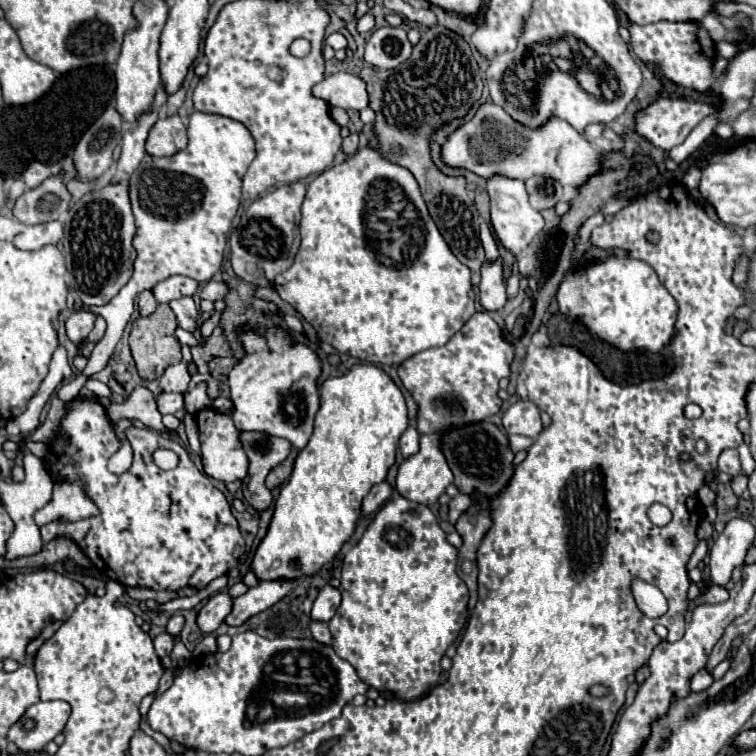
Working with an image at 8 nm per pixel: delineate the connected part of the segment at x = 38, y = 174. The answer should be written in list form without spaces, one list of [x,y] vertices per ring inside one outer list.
[[[32,161],[32,163],[28,165],[28,169],[22,173],[24,183],[26,183],[28,189],[40,187],[40,185],[42,185],[48,177],[52,177],[52,175],[54,175],[52,169],[50,169],[48,165],[44,165],[44,163],[38,163],[38,161]]]

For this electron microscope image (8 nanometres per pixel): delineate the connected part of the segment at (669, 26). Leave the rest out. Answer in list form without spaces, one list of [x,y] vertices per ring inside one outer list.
[[[658,21],[652,25],[630,25],[630,49],[632,53],[644,61],[658,65],[662,75],[672,83],[706,93],[712,89],[712,63],[716,57],[714,41],[710,39],[708,31],[696,21],[672,23],[672,21]]]

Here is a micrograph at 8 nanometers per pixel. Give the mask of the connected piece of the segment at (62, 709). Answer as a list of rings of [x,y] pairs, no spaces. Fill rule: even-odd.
[[[40,701],[34,703],[22,717],[8,729],[8,741],[16,743],[18,749],[30,753],[30,751],[42,751],[66,725],[70,717],[70,705],[64,701]]]

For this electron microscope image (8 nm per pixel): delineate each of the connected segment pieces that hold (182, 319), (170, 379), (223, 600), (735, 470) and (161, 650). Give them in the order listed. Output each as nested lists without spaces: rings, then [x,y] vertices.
[[[180,297],[176,301],[170,301],[170,307],[172,307],[176,321],[182,329],[188,329],[192,333],[198,331],[198,323],[196,323],[198,321],[198,309],[196,309],[192,297]]]
[[[180,345],[180,351],[182,351],[182,361],[178,365],[172,365],[164,371],[164,375],[160,377],[160,387],[162,391],[168,391],[168,393],[186,393],[188,391],[188,383],[190,383],[190,375],[186,371],[192,355],[190,355],[190,347],[188,345]]]
[[[220,591],[216,595],[212,595],[204,607],[200,609],[198,617],[196,617],[196,625],[204,631],[204,633],[212,633],[220,627],[220,623],[224,621],[224,617],[232,611],[232,597],[226,591]]]
[[[724,449],[724,453],[720,453],[718,471],[728,473],[730,477],[740,473],[740,459],[738,459],[738,451],[736,449]]]
[[[160,633],[154,639],[154,649],[156,649],[156,653],[158,653],[160,659],[164,659],[172,651],[172,647],[174,647],[174,637],[168,635],[168,633]]]

